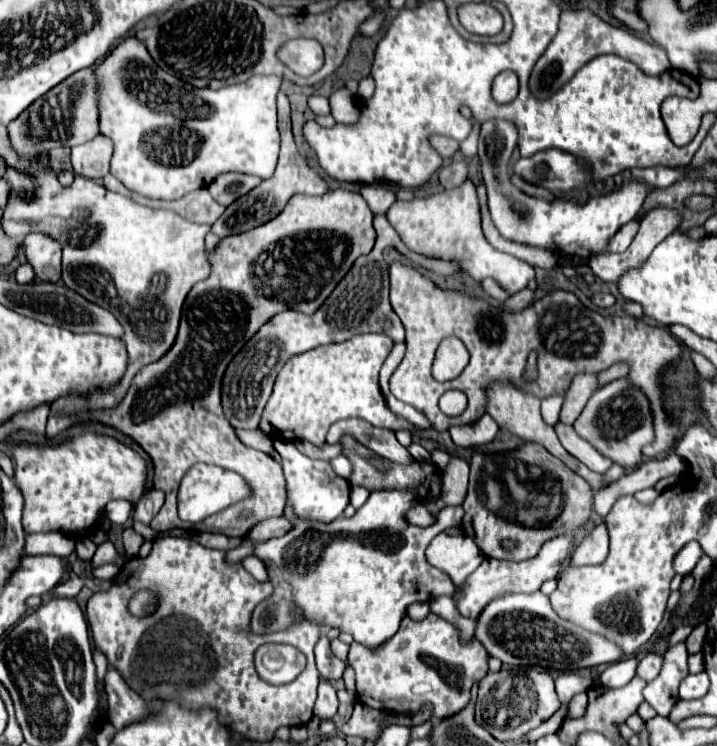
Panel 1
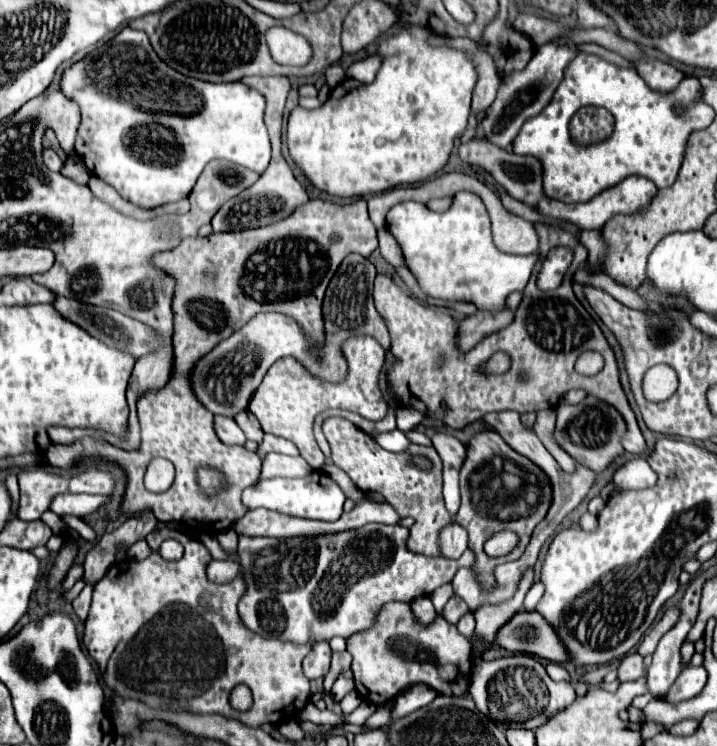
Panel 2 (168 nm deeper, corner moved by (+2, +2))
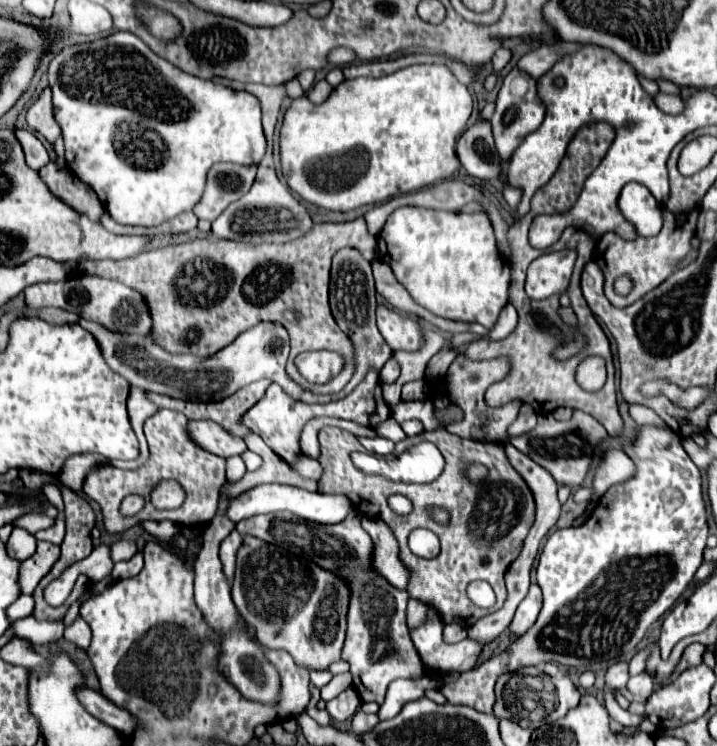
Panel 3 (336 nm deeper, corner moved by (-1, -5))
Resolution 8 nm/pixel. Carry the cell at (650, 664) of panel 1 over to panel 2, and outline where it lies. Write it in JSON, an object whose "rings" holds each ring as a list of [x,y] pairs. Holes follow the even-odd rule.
{"rings":[[[629,654],[621,660],[619,664],[619,680],[621,682],[627,682],[627,680],[637,680],[645,676],[645,662],[643,662],[643,656],[641,654]]]}

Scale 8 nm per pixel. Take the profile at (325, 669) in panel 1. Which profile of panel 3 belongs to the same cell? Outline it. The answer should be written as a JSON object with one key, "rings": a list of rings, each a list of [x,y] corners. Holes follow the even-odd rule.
{"rings":[[[348,687],[346,691],[342,691],[338,697],[330,699],[326,703],[326,711],[334,717],[334,721],[348,721],[354,717],[354,713],[358,711],[358,705],[360,705],[360,697],[358,693]]]}

